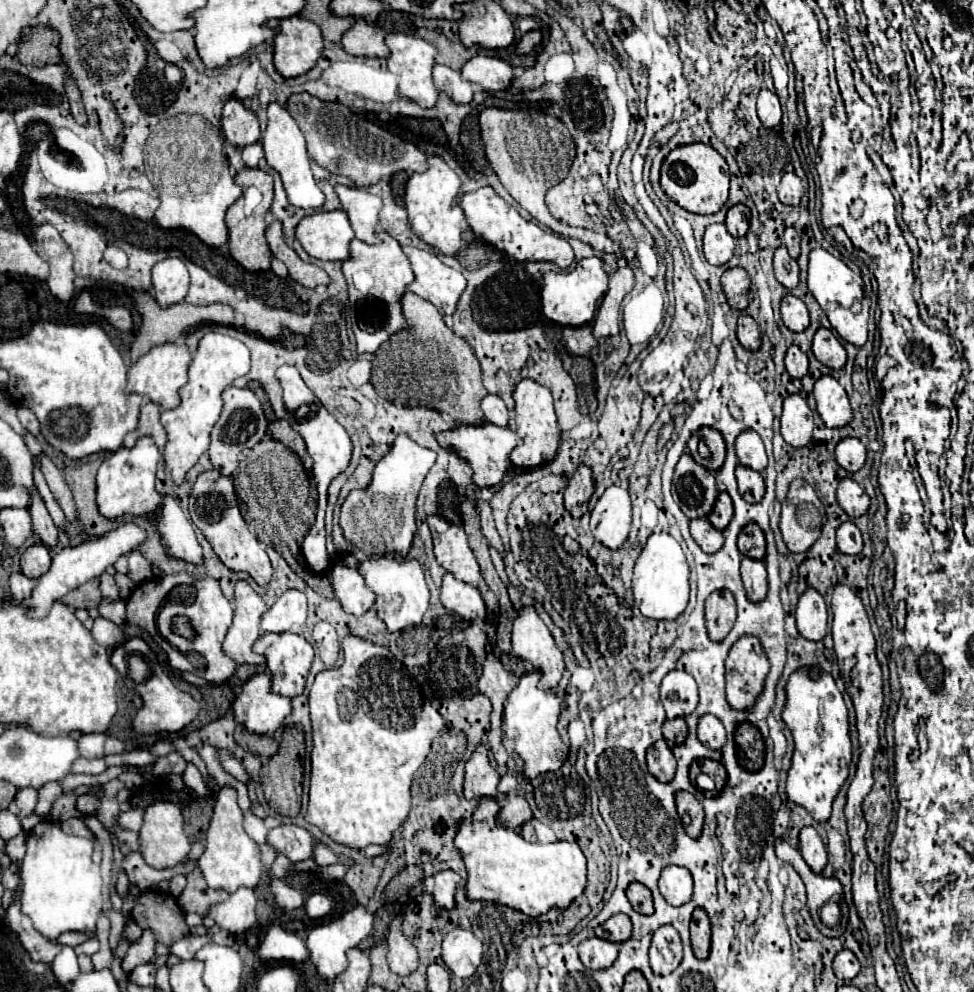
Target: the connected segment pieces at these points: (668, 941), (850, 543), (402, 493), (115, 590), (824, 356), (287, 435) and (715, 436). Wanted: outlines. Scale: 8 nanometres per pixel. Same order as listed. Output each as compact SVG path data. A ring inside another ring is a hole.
M661 926L653 934L649 948L653 974L657 976L671 974L681 964L681 956L683 956L683 948L681 948L679 932L675 932L675 928L671 926Z
M845 522L837 528L837 548L849 556L855 556L863 550L861 532L853 522Z
M399 434L385 458L373 472L373 482L365 490L351 490L341 508L341 528L347 540L359 546L365 554L401 554L407 556L415 536L415 502L421 484L435 464L437 454L419 446L409 436Z
M103 572L103 576L101 576L99 580L101 580L101 586L99 586L99 588L101 588L103 598L109 600L109 602L117 602L121 596L119 596L119 586L117 586L115 578L109 576L107 572Z
M827 328L817 330L813 338L813 354L821 364L831 370L841 370L845 366L845 348L839 344L837 336Z
M275 420L275 422L271 422L269 428L267 428L267 434L269 434L271 438L283 442L287 448L291 448L291 450L301 458L301 462L305 464L307 474L311 474L313 462L311 462L311 458L309 458L309 454L307 454L305 442L303 442L303 438L291 428L291 424L289 424L287 420Z
M701 428L699 432L695 432L691 436L691 440L689 440L687 446L689 446L689 452L691 452L691 456L695 458L697 464L705 466L711 472L721 470L721 466L725 462L725 440L723 440L723 436L717 430L713 430L713 428ZM699 442L705 442L711 448L711 460L703 460L699 456L699 452L697 452Z

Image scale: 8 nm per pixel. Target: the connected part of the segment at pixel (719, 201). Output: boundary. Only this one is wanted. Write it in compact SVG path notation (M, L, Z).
M707 144L677 146L661 166L661 188L681 208L695 214L715 214L729 198L731 172L725 158Z

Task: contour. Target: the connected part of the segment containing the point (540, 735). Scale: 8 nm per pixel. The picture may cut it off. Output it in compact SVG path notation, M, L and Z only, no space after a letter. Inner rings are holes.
M521 676L519 684L513 688L505 702L503 710L503 732L515 744L515 752L525 762L525 778L533 780L539 774L555 772L563 766L569 756L569 746L563 742L561 732L557 730L559 716L567 710L565 700L555 690L541 690L533 684L533 676Z

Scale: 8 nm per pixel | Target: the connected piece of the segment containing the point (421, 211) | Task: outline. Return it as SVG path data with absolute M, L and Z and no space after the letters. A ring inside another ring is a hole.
M431 156L429 170L421 174L413 174L405 190L405 208L415 234L429 246L439 248L443 254L451 254L451 256L457 254L461 248L461 234L465 222L465 214L457 204L459 190L461 190L461 178L439 156Z

